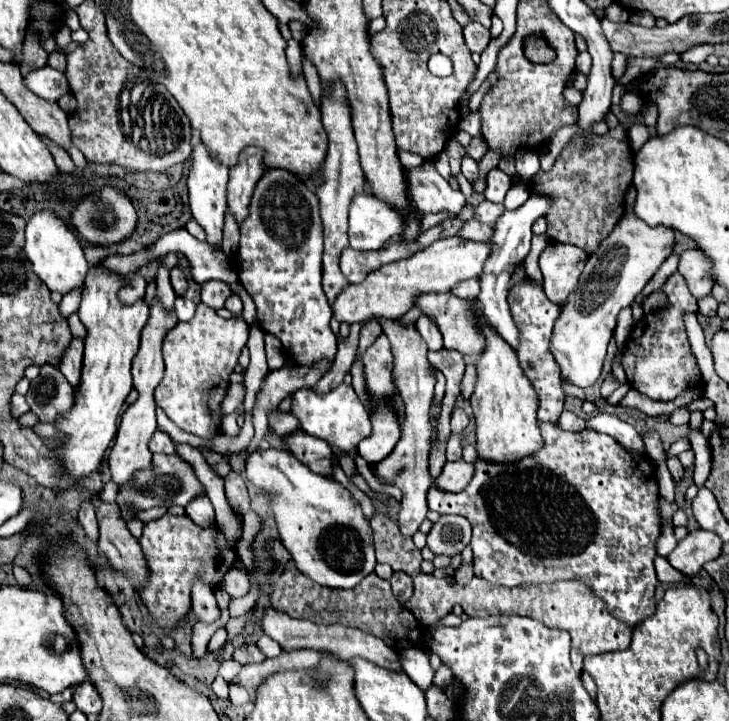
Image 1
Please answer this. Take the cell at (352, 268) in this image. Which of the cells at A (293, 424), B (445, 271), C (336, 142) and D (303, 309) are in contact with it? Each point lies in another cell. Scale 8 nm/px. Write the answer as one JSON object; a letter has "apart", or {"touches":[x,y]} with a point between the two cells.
{"A":"apart","B":{"touches":[395,260]},"C":{"touches":[339,265]},"D":"apart"}

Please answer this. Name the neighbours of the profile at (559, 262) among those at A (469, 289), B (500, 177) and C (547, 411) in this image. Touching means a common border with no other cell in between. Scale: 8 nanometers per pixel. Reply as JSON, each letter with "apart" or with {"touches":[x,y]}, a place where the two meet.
{"A":"apart","B":"apart","C":{"touches":[548,298]}}

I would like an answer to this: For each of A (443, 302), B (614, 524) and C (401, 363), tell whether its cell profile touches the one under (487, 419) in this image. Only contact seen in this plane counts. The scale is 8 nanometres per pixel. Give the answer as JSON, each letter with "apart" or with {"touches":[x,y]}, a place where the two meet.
{"A":{"touches":[477,327]},"B":{"touches":[520,458]},"C":"apart"}

